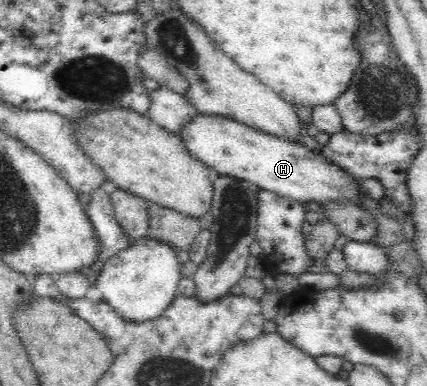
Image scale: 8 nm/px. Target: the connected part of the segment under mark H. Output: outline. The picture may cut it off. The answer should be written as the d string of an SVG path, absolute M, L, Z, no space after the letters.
M197 114L192 120L179 133L179 136L185 147L193 155L197 156L205 165L215 169L218 174L244 179L259 189L271 191L285 199L299 201L303 204L317 203L322 207L329 202L331 204L351 202L351 204L357 204L357 206L363 208L364 200L369 197L369 194L362 189L361 179L353 177L340 164L325 157L321 150L316 152L307 149L305 145L298 141L293 142L289 139L267 134L225 116Z

